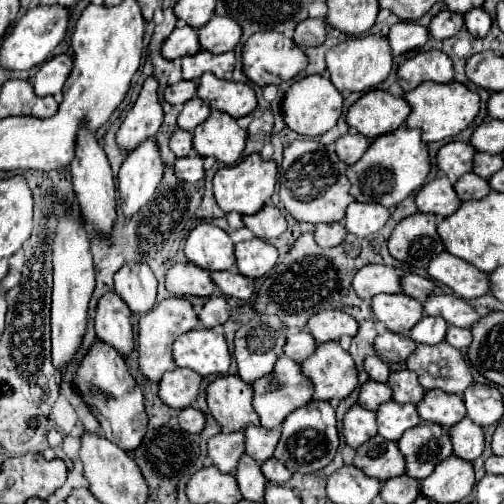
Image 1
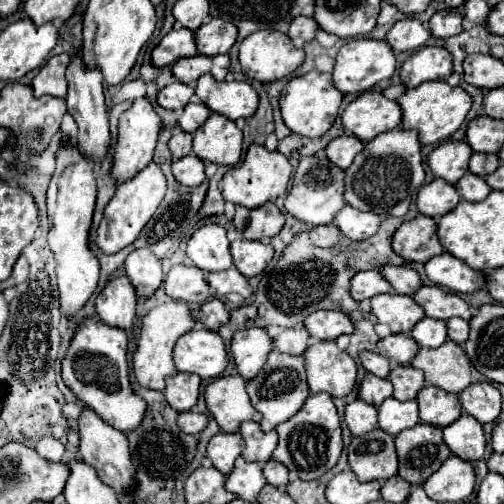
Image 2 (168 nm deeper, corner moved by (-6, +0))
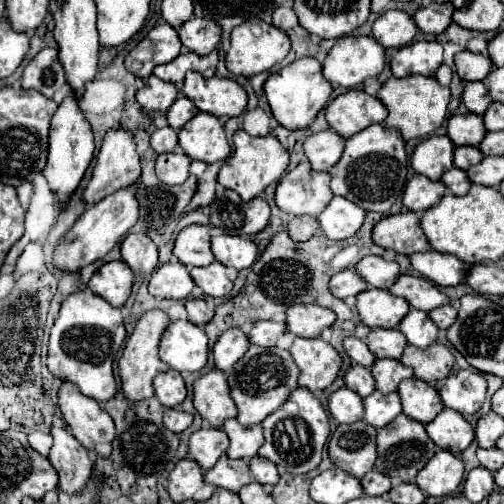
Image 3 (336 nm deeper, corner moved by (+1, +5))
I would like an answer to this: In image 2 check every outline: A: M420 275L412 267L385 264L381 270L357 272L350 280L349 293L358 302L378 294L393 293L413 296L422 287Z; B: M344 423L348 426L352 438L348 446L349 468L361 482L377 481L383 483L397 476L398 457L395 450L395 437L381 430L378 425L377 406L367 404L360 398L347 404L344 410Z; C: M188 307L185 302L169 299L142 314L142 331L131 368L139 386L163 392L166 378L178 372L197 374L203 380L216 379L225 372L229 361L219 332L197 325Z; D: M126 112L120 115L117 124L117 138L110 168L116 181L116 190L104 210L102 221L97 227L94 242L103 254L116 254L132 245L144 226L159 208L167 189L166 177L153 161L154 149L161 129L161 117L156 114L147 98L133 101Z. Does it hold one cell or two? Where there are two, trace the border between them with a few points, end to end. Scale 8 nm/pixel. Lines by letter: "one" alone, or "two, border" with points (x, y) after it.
A: two, border (379, 270), (380, 275), (394, 291)
B: two, border (379, 427), (366, 433), (352, 436)
C: two, border (196, 324), (186, 331), (173, 345), (172, 360), (178, 371)
D: two, border (152, 160), (135, 176), (117, 185)

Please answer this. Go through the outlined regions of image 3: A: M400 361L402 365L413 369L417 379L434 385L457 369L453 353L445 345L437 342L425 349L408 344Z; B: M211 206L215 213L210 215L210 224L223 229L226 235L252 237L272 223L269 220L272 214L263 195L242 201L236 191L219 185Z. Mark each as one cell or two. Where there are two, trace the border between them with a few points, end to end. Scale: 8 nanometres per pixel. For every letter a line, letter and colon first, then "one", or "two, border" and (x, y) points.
A: one
B: one

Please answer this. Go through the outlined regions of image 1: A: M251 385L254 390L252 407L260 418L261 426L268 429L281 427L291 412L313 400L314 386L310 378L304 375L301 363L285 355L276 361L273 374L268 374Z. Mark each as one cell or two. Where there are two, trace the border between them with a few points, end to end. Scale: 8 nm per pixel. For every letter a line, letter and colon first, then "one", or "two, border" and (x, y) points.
A: one

